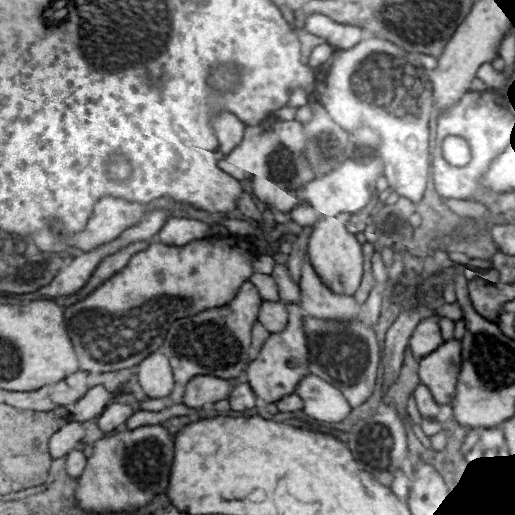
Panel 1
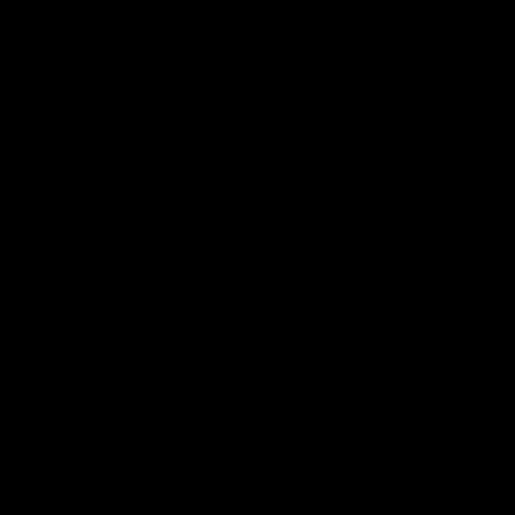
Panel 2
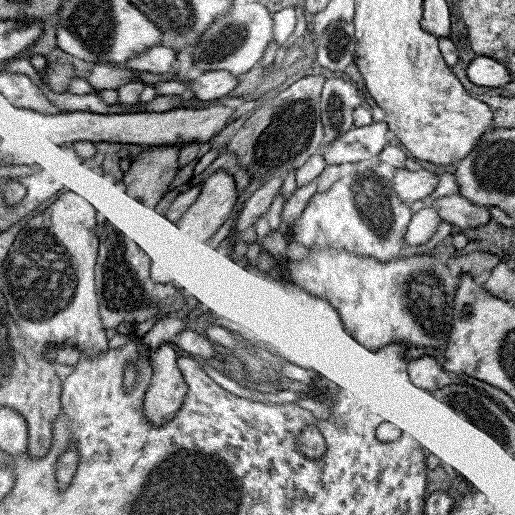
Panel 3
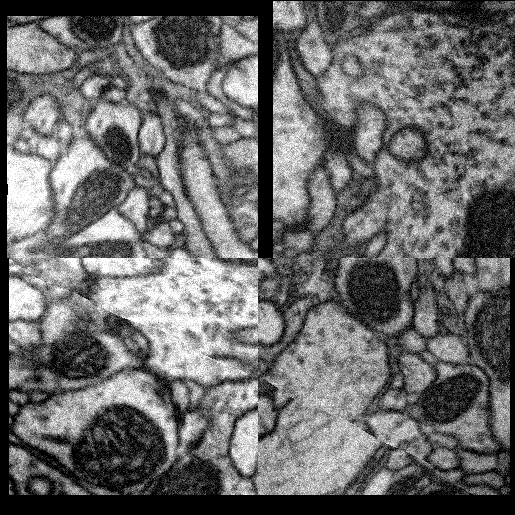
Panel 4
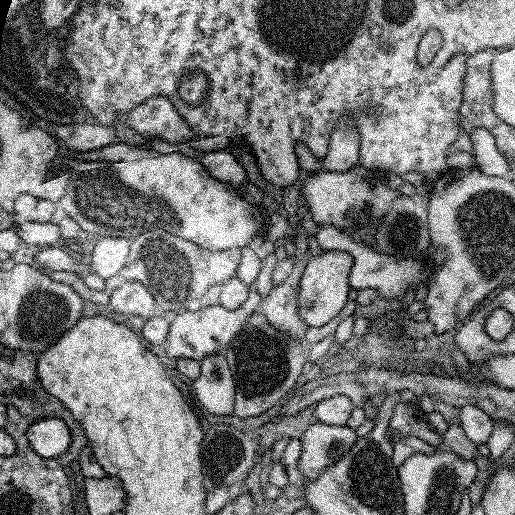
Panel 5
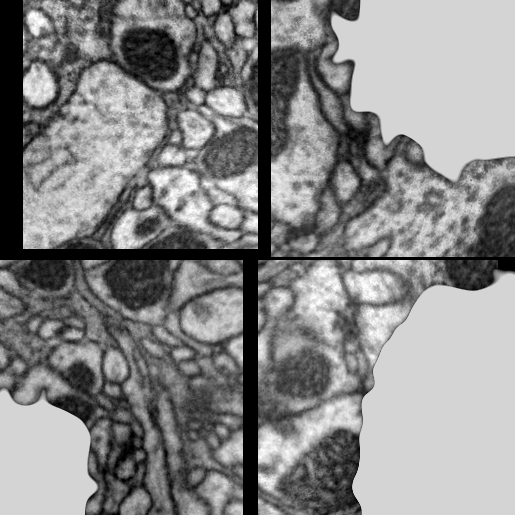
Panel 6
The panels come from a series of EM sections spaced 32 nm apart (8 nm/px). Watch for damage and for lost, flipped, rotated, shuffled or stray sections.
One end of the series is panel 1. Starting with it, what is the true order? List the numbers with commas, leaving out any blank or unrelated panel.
1, 5, 6, 4, 3

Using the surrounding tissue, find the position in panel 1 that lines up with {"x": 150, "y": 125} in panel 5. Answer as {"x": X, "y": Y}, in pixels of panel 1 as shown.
{"x": 111, "y": 225}

